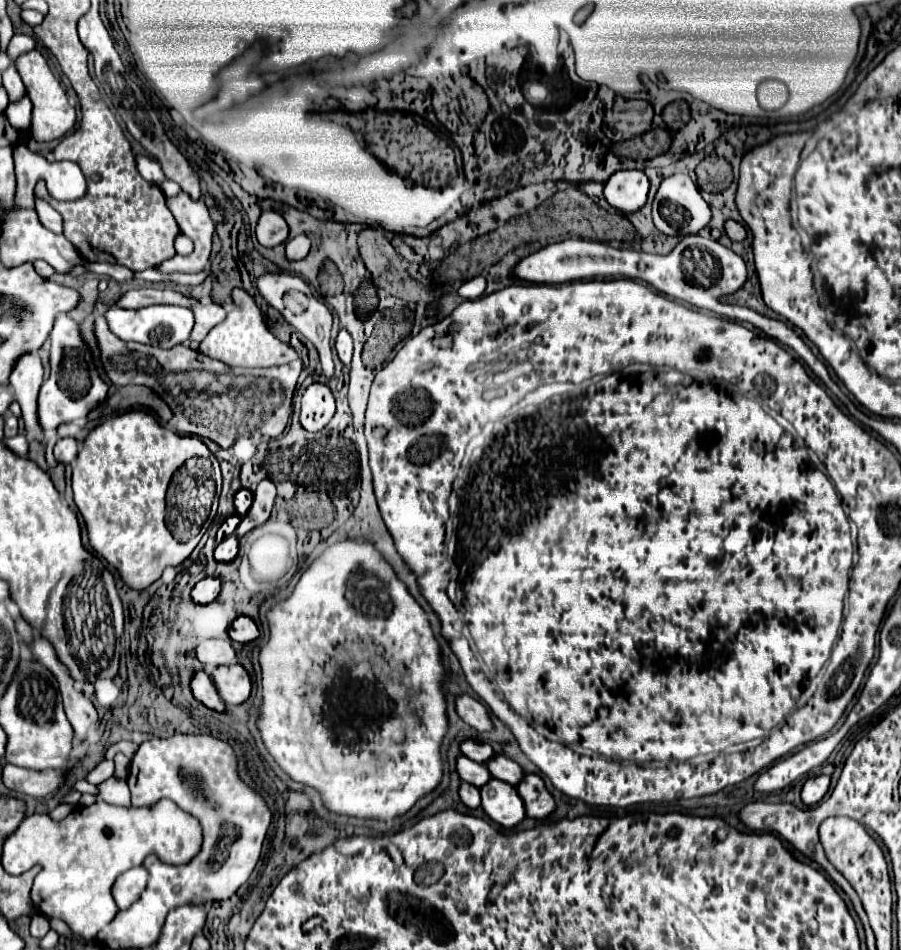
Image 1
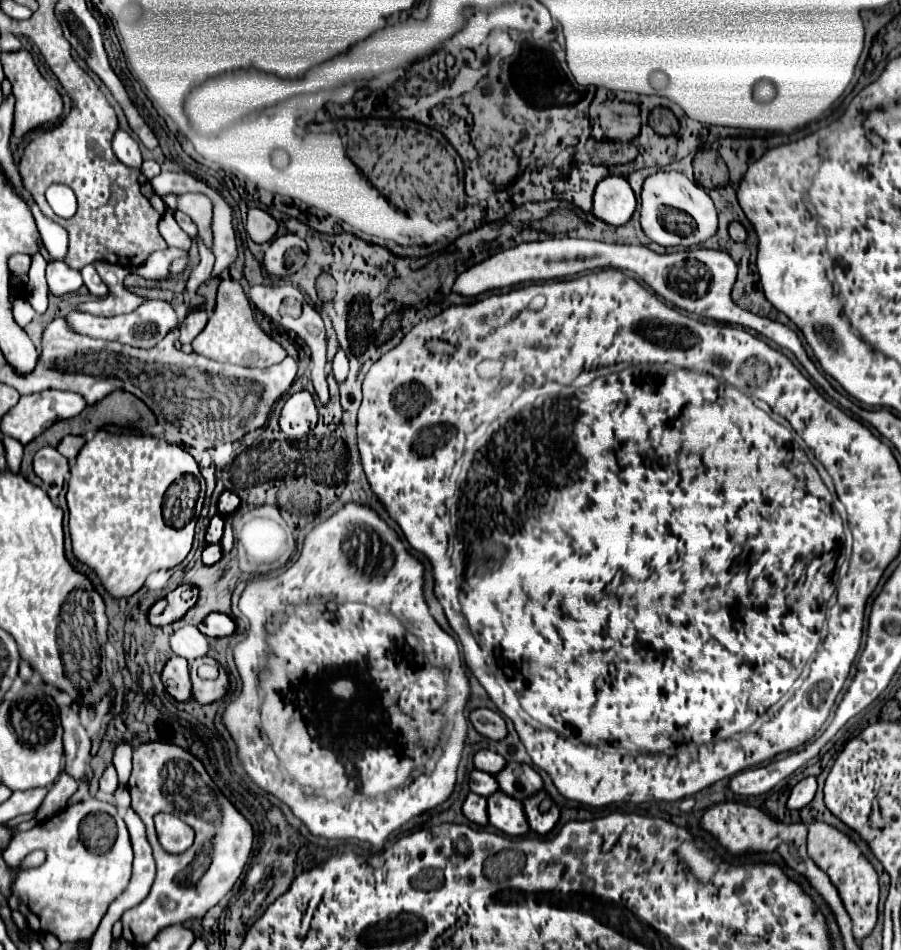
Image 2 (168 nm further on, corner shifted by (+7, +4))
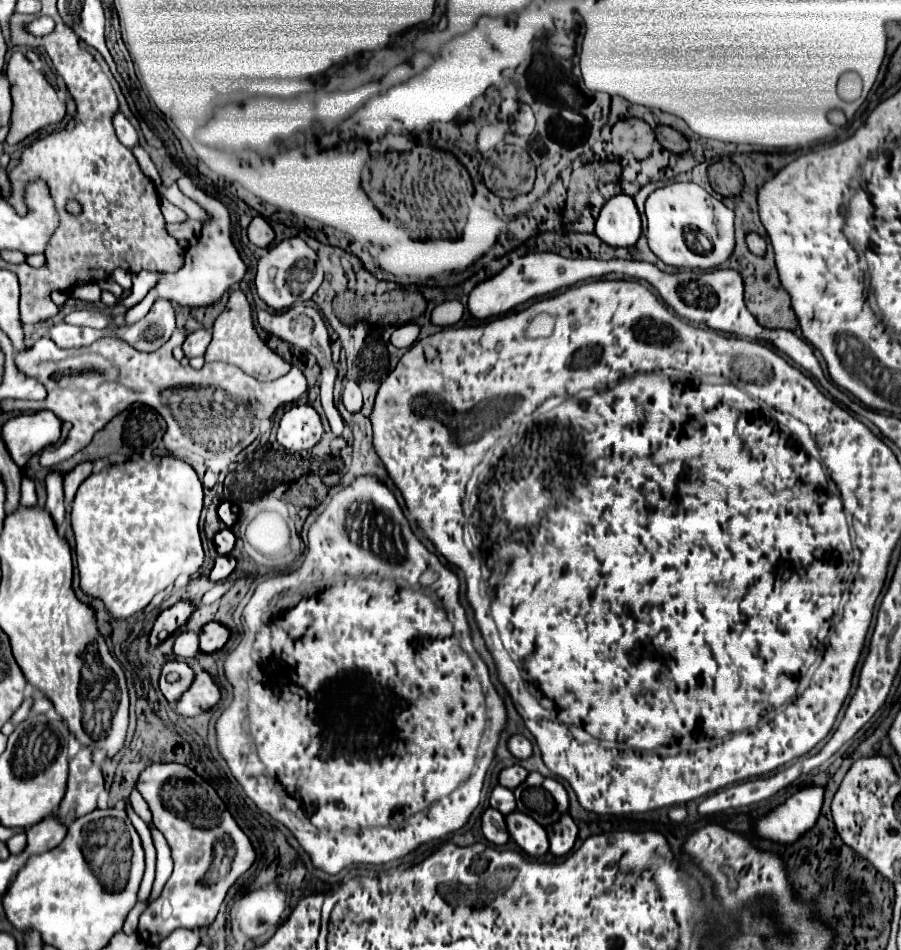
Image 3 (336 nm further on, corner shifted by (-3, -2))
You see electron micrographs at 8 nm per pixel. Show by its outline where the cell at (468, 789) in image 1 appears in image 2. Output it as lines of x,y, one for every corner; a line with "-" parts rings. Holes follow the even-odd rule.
468,792
464,804
462,804
462,812
464,816
474,822
474,824
486,824
488,822
488,814
486,814
486,798
474,792

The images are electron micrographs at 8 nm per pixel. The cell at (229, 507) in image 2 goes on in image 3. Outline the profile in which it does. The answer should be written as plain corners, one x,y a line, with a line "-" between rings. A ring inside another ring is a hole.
222,502
222,504
218,506
218,518
220,518
228,528
232,528
232,524
236,522
236,514
234,514
230,502

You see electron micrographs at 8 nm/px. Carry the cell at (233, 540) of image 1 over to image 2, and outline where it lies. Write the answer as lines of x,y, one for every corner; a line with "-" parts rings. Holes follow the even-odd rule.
208,544
206,548
204,548
204,552
202,552
202,562
206,564
206,566
212,566
212,564
216,564
220,558
222,558
222,546
220,544

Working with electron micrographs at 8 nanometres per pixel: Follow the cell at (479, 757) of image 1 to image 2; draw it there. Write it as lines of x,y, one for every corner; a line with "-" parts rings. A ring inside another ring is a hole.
478,750
474,754
474,766
478,770
484,770
488,774
496,774
498,770
502,770
506,764
506,760
498,754
498,752
492,752
492,750

